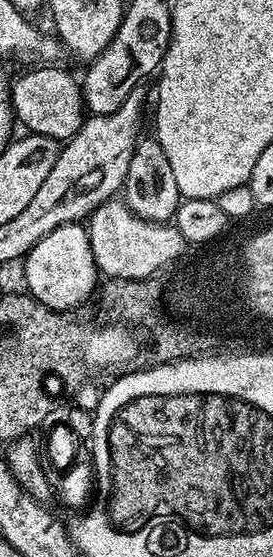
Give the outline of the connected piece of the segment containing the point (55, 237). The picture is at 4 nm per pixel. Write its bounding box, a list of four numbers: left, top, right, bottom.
[23,223,99,311]

